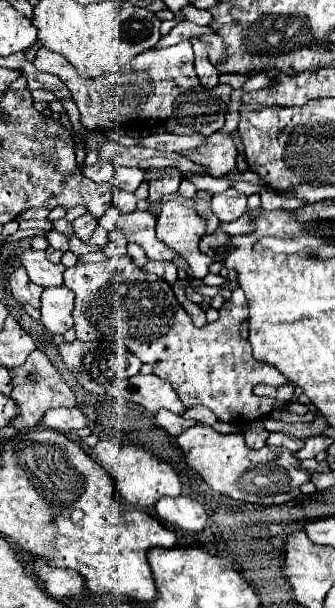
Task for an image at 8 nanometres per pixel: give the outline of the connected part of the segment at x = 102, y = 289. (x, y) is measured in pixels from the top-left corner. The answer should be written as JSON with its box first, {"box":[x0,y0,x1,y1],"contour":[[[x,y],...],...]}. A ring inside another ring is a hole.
{"box":[64,254,288,426],"contour":[[[128,254],[112,256],[108,260],[96,264],[82,264],[78,262],[64,272],[64,284],[76,294],[72,316],[74,316],[74,330],[78,340],[122,340],[124,346],[138,356],[144,364],[154,368],[154,374],[162,380],[174,384],[180,400],[186,408],[192,406],[206,406],[212,410],[222,422],[238,422],[238,426],[252,424],[262,416],[268,416],[274,408],[280,408],[280,402],[270,398],[260,398],[252,392],[256,384],[288,384],[288,378],[280,374],[276,368],[258,362],[252,358],[252,346],[240,334],[240,324],[248,318],[248,300],[242,288],[232,292],[232,298],[222,304],[220,318],[208,326],[194,326],[188,312],[178,304],[172,286],[156,276],[150,276]],[[94,322],[112,322],[112,326],[94,326]]]}

